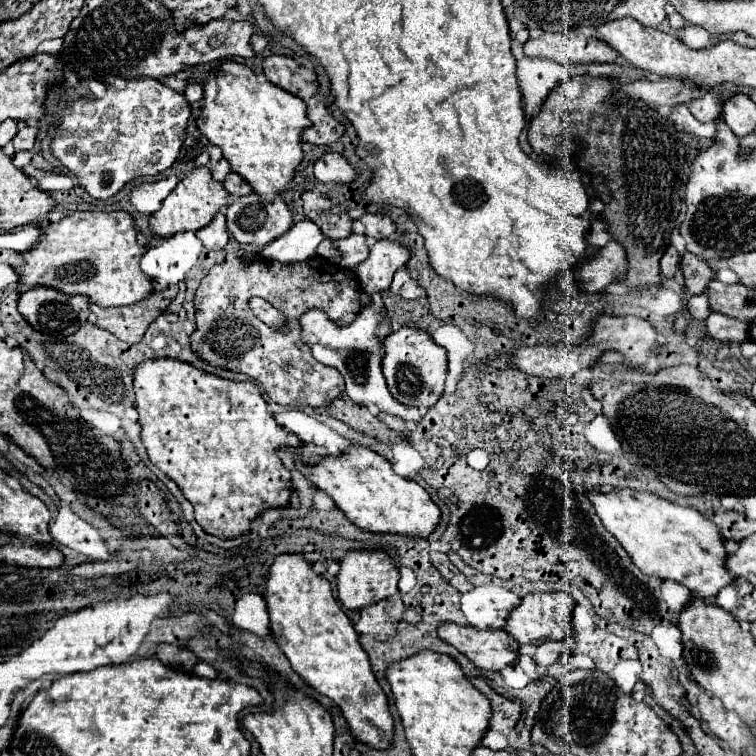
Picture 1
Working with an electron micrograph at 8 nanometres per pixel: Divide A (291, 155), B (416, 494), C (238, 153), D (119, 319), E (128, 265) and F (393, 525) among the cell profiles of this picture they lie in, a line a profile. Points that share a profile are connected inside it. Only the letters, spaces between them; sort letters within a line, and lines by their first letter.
A C
B F
D
E

